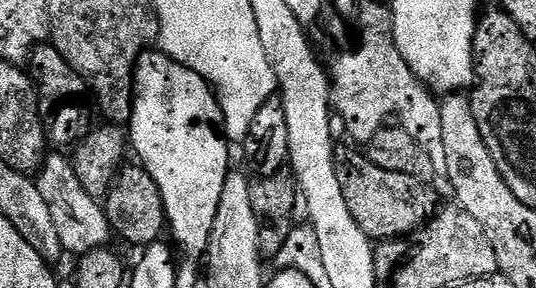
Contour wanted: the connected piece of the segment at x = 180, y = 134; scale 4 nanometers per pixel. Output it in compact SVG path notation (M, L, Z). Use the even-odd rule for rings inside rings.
M147 51L138 58L134 70L134 93L134 113L128 122L128 133L133 148L135 145L142 149L141 164L152 175L156 187L160 187L166 219L172 233L174 229L173 244L179 250L182 248L190 257L205 258L216 223L216 213L220 211L220 197L224 195L226 177L232 171L230 145L225 141L227 138L223 133L222 103L218 100L218 94L211 89L209 81L161 51Z

